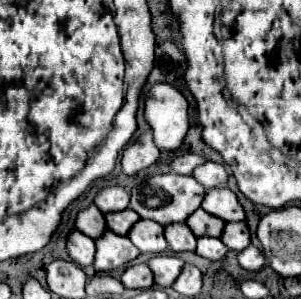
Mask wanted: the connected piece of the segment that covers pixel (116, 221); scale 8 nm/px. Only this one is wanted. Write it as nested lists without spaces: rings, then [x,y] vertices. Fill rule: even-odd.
[[[129,207],[129,209],[119,211],[119,213],[109,213],[109,215],[105,215],[105,219],[107,219],[107,227],[109,227],[113,233],[125,237],[125,235],[129,233],[129,229],[131,229],[141,217],[137,217],[137,213]]]

